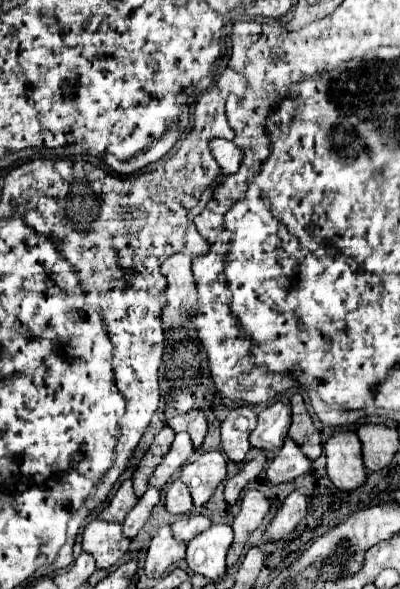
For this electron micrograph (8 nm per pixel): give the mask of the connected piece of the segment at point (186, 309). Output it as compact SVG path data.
M210 184L202 196L200 196L200 202L188 212L188 228L186 228L186 236L184 236L184 248L178 252L178 254L172 254L164 264L162 264L162 274L166 276L168 280L168 286L166 286L166 308L162 312L162 320L164 320L164 328L176 328L176 326L182 326L186 322L186 318L192 314L192 308L196 306L196 284L194 284L194 278L192 278L192 258L196 252L208 252L208 242L196 232L194 228L194 218L202 212L204 204L210 200L212 196L212 190L214 190L214 184Z

